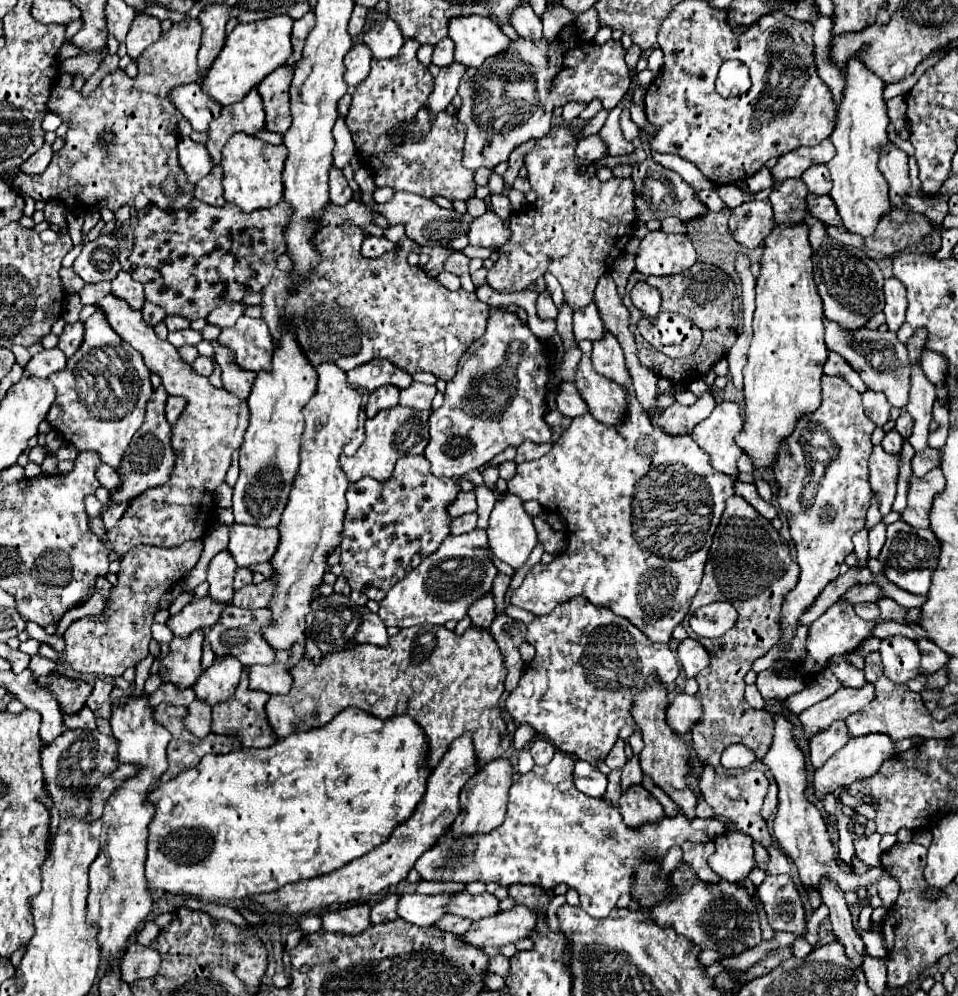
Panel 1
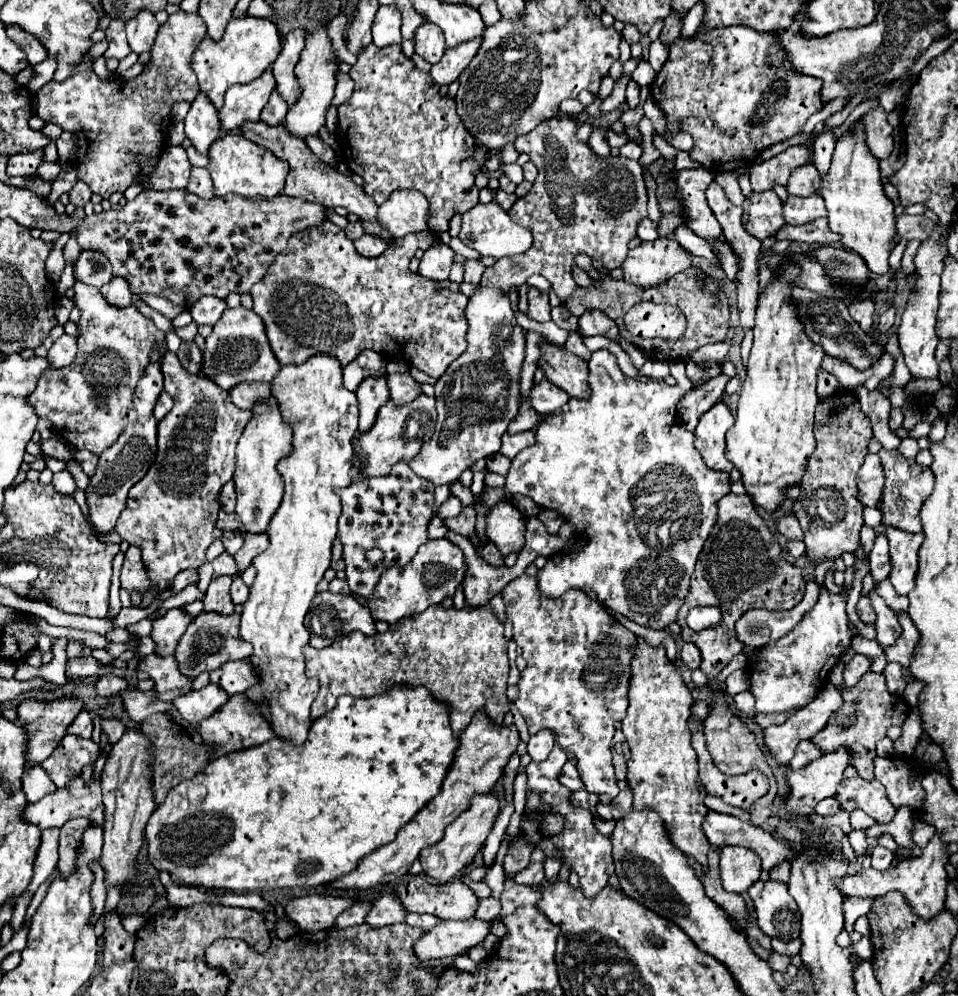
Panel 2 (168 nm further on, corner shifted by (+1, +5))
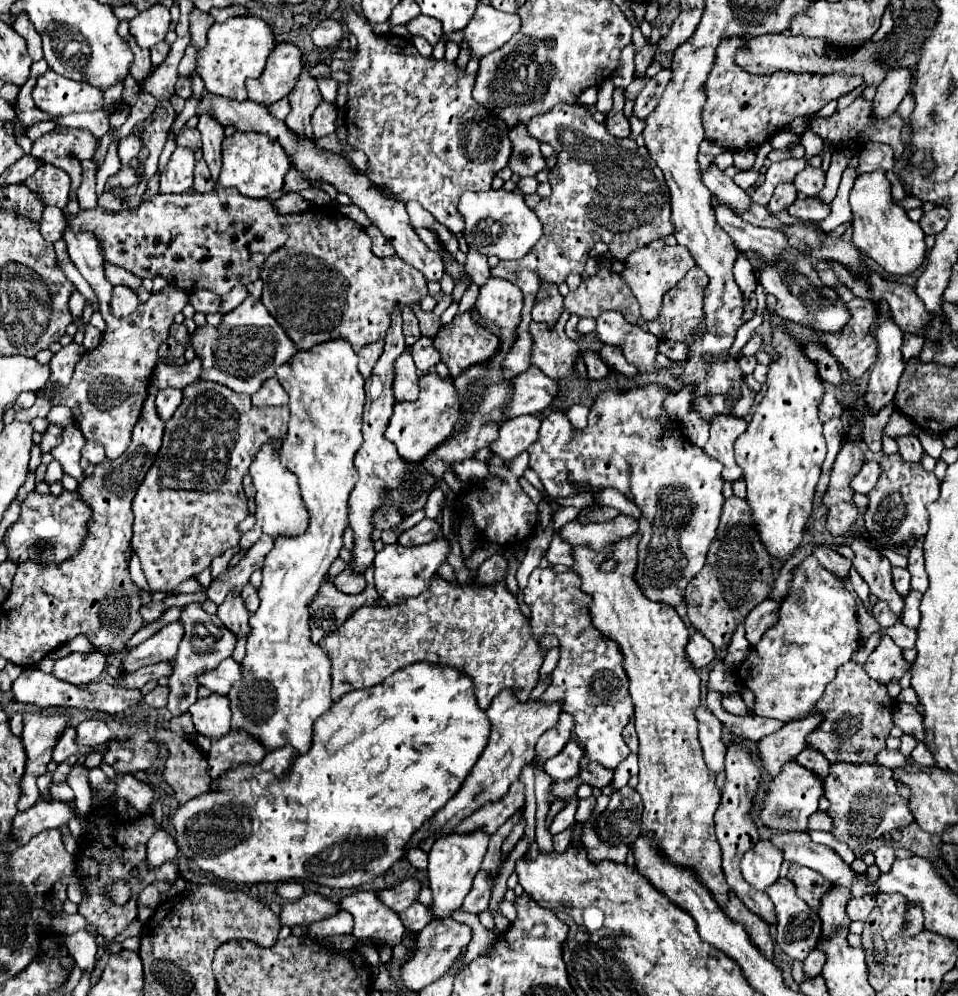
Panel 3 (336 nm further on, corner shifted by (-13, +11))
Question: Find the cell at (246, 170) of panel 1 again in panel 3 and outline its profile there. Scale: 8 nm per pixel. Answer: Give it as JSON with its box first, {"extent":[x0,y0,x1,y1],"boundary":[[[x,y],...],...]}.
{"extent":[219,131,289,199],"boundary":[[[235,131],[223,141],[223,169],[219,175],[221,187],[233,187],[245,197],[265,199],[283,187],[285,173],[289,171],[289,157],[285,149],[263,133]]]}

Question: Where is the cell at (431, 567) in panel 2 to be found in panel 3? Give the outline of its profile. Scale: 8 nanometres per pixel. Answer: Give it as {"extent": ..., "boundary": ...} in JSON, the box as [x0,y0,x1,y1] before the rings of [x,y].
{"extent":[373,539,451,605],"boundary":[[[437,539],[419,547],[401,547],[397,543],[385,545],[373,561],[373,571],[375,571],[375,589],[379,595],[389,603],[389,605],[399,605],[409,597],[421,595],[423,591],[429,589],[431,577],[437,573],[437,567],[445,563],[447,553],[451,551],[447,539]]]}

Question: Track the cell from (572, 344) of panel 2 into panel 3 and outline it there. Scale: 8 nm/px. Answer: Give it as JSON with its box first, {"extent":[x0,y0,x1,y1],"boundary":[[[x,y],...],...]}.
{"extent":[583,353,609,381],"boundary":[[[583,353],[583,359],[585,359],[585,365],[587,365],[587,371],[589,371],[589,377],[599,381],[599,379],[605,379],[609,369],[607,365],[599,359],[597,353]]]}

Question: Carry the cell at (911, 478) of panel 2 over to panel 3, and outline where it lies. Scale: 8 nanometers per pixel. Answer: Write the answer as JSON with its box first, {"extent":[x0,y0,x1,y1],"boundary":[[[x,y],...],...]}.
{"extent":[863,453,939,547],"boundary":[[[899,453],[883,455],[879,467],[879,483],[875,485],[875,491],[867,495],[869,505],[863,513],[865,529],[869,531],[869,541],[875,547],[891,547],[891,543],[895,547],[901,547],[927,533],[927,505],[939,499],[939,481],[933,473],[923,471],[921,463],[903,463]]]}

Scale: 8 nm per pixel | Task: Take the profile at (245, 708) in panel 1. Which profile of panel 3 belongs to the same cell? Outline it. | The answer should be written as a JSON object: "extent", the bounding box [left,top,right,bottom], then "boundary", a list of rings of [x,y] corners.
{"extent":[207,731,263,781],"boundary":[[[229,731],[225,737],[213,741],[213,747],[207,755],[207,773],[211,775],[211,781],[217,781],[225,771],[231,771],[237,765],[261,763],[263,757],[263,745],[257,739],[243,735],[243,731]]]}

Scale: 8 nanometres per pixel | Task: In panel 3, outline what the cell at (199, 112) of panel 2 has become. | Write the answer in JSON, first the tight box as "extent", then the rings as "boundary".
{"extent":[197,115,225,181],"boundary":[[[201,115],[199,125],[197,125],[203,141],[203,159],[207,161],[211,169],[211,179],[217,181],[219,171],[221,171],[221,143],[225,139],[223,127],[211,117],[211,115]]]}

